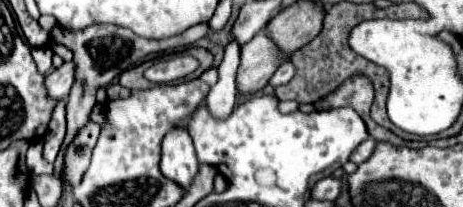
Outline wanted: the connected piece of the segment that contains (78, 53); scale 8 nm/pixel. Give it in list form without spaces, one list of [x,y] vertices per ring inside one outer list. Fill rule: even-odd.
[[[195,24],[193,28],[185,30],[183,34],[171,36],[167,40],[145,40],[131,30],[123,30],[119,26],[89,26],[87,30],[63,30],[59,26],[53,28],[51,38],[57,44],[67,46],[73,52],[73,60],[77,62],[77,80],[75,86],[67,98],[67,136],[63,140],[63,146],[59,150],[59,156],[55,160],[55,178],[63,178],[63,162],[65,162],[65,150],[69,142],[75,140],[79,130],[89,122],[89,114],[95,106],[95,90],[99,86],[109,84],[113,78],[117,78],[125,68],[133,68],[137,62],[141,62],[145,56],[155,54],[155,52],[165,52],[165,50],[181,50],[185,46],[191,46],[193,42],[201,40],[207,36],[209,26],[207,24]]]

